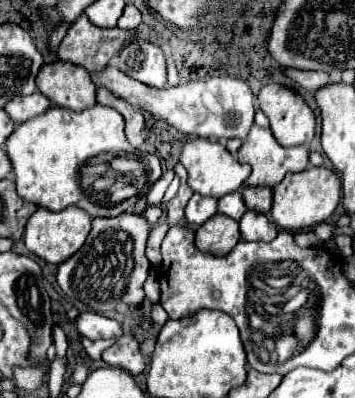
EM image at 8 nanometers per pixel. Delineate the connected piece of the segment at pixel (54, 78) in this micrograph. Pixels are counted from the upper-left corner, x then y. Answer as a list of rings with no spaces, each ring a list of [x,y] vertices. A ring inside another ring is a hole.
[[[67,61],[43,65],[37,73],[37,89],[57,107],[83,111],[95,103],[95,87],[83,67]]]

